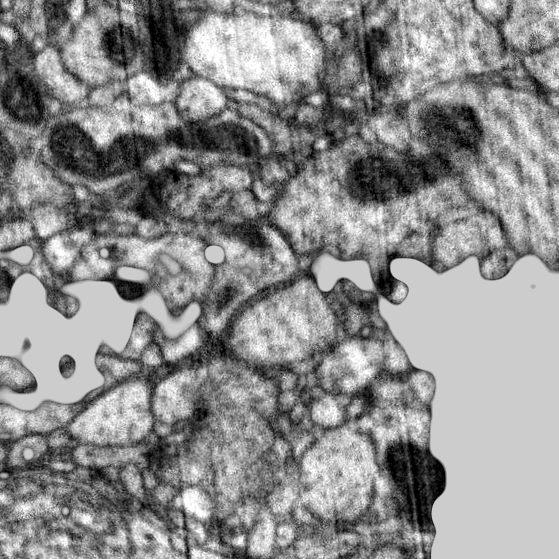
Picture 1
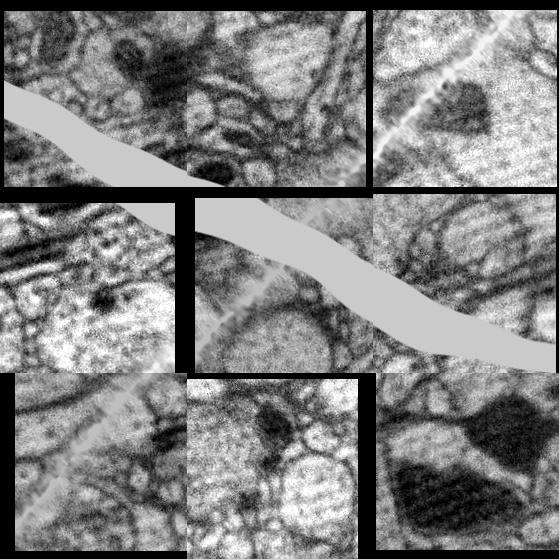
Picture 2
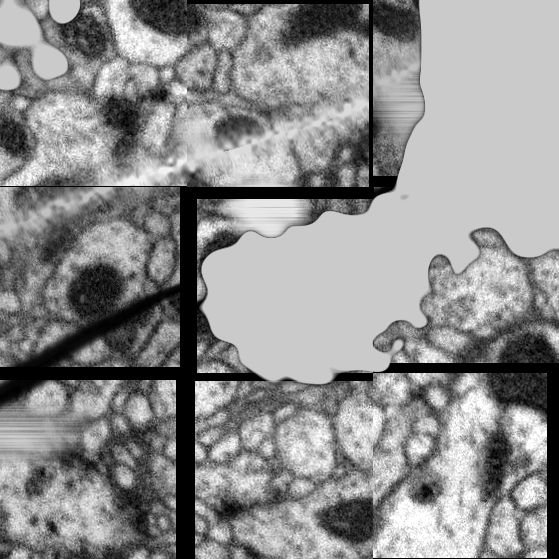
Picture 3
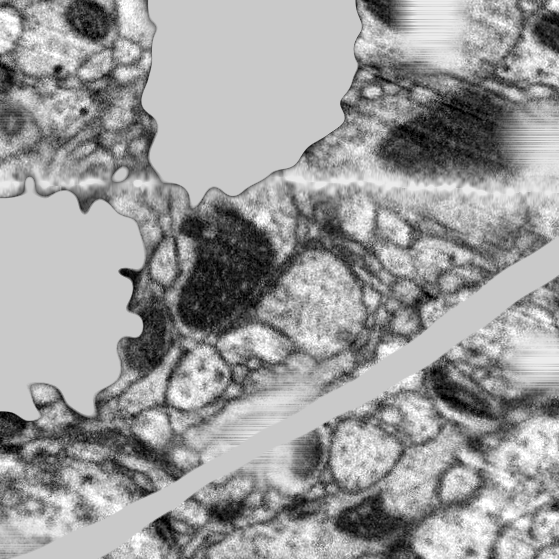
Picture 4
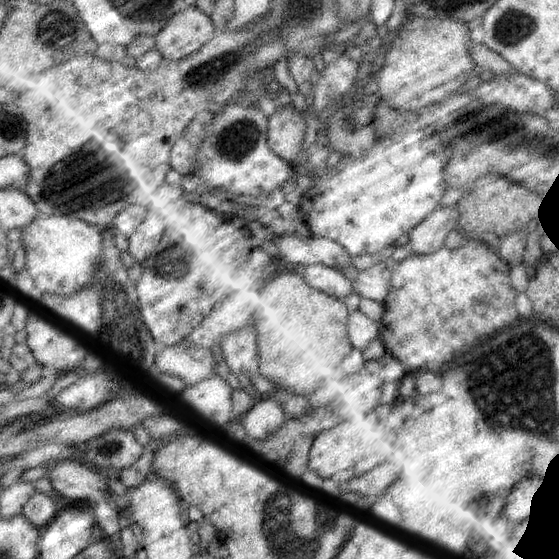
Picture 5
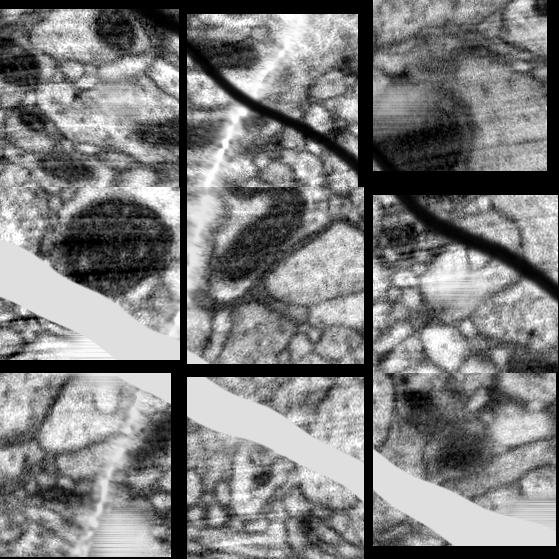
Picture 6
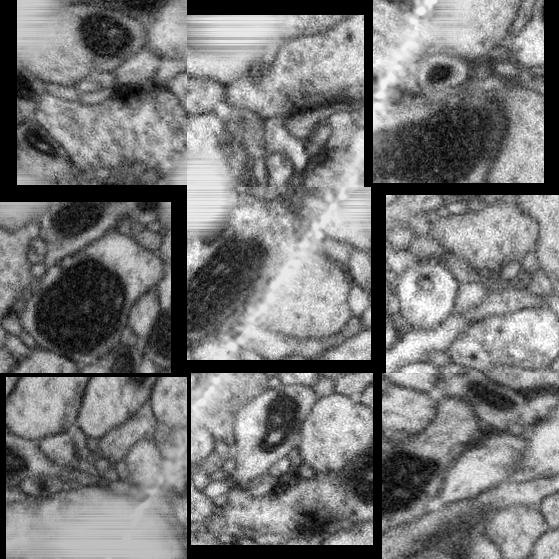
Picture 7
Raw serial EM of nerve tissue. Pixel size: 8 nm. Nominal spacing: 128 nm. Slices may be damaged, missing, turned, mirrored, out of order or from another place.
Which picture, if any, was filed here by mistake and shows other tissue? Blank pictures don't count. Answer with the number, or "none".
none

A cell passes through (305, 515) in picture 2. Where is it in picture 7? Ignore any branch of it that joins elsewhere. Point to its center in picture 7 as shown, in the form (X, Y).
(339, 429)

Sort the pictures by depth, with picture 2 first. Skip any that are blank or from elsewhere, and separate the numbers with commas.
2, 1, 6, 7, 4, 3, 5

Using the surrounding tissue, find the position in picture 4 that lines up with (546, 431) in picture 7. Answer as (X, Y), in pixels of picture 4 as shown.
(542, 452)

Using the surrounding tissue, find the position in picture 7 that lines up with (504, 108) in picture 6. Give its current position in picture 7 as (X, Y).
(516, 121)

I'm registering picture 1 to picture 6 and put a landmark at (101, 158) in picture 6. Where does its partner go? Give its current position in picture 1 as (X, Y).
(95, 191)

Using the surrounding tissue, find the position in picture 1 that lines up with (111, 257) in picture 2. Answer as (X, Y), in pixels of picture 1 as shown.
(140, 217)

